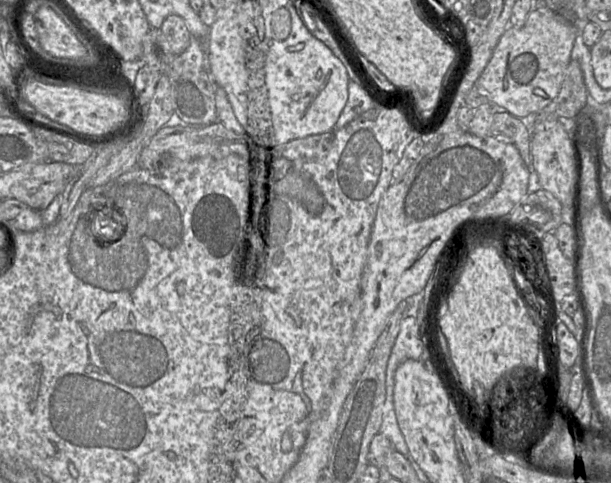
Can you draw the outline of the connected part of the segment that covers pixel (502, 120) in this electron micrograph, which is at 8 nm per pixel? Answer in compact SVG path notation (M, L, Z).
M496 111L490 128L490 136L513 144L523 161L531 167L530 129L526 123L507 111Z

